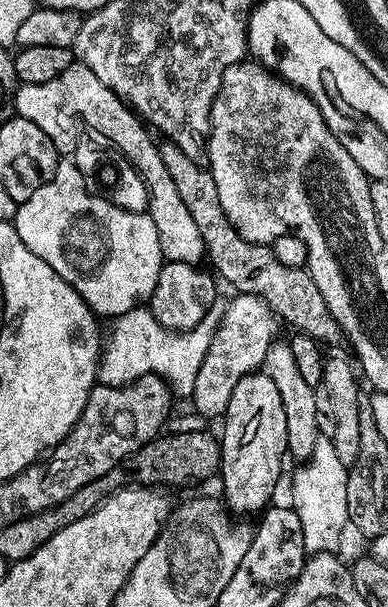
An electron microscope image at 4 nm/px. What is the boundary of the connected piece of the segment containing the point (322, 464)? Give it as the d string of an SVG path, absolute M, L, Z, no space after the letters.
M320 439L313 447L313 455L298 468L291 481L289 505L295 510L297 519L301 519L303 546L308 554L335 553L343 537L343 528L347 529L349 525L346 511L348 466L337 459L337 451L330 439Z

